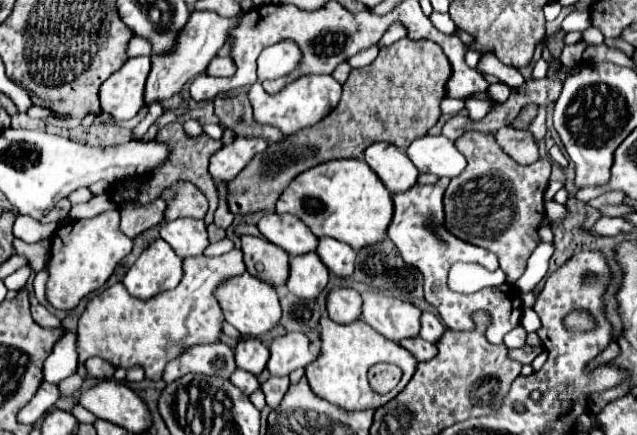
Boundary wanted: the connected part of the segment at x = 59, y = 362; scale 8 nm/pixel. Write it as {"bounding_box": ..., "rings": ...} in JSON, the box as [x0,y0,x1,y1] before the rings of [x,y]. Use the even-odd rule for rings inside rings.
{"bounding_box":[44,329,78,385],"rings":[[[64,329],[64,339],[58,343],[58,347],[44,361],[44,381],[58,385],[62,379],[76,373],[78,355],[74,349],[74,341],[76,341],[74,331]]]}

